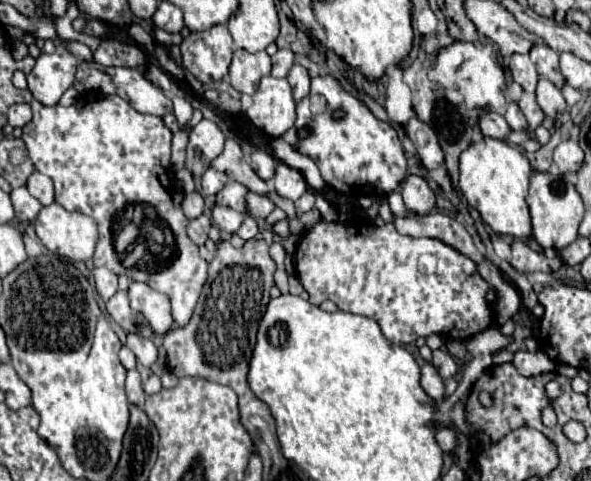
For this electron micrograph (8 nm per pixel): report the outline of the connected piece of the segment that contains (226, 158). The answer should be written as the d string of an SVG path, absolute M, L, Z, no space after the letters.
M227 138L225 140L225 152L213 160L213 166L221 172L225 172L229 178L233 178L235 182L247 186L251 192L257 192L259 194L259 184L265 184L255 172L253 168L245 162L243 158L243 150L239 146L237 140L233 138Z

